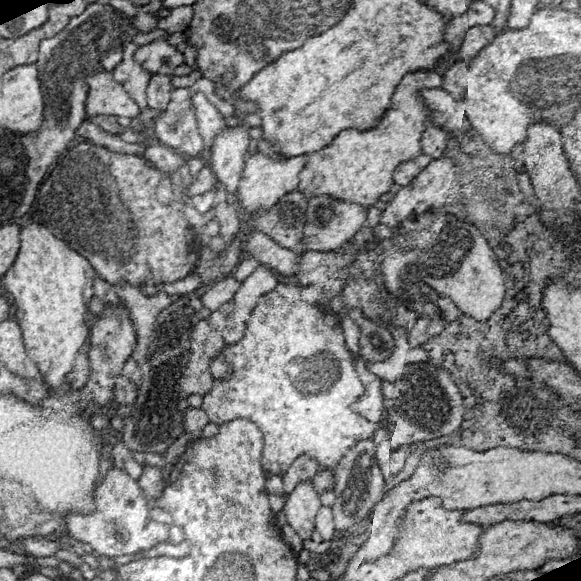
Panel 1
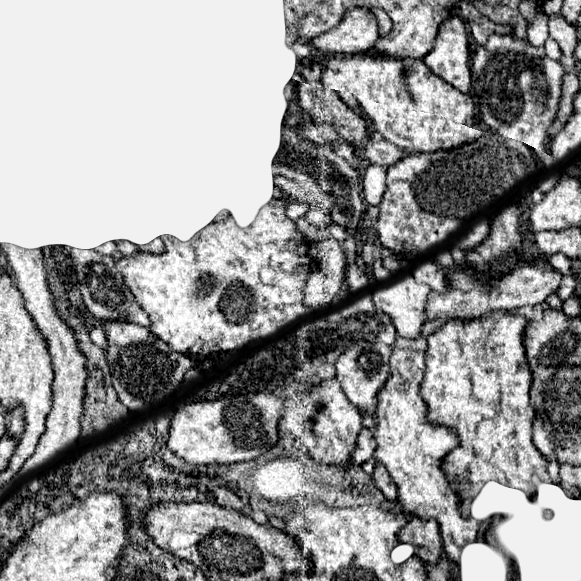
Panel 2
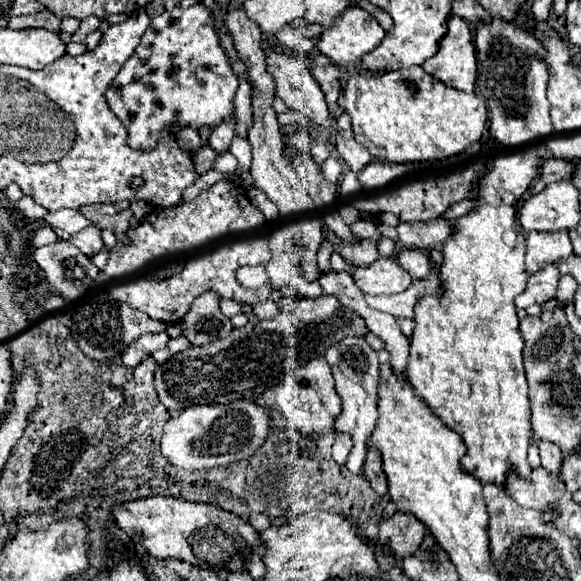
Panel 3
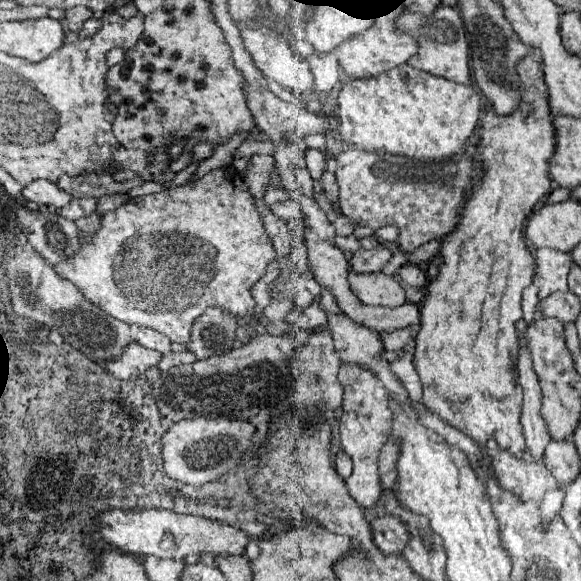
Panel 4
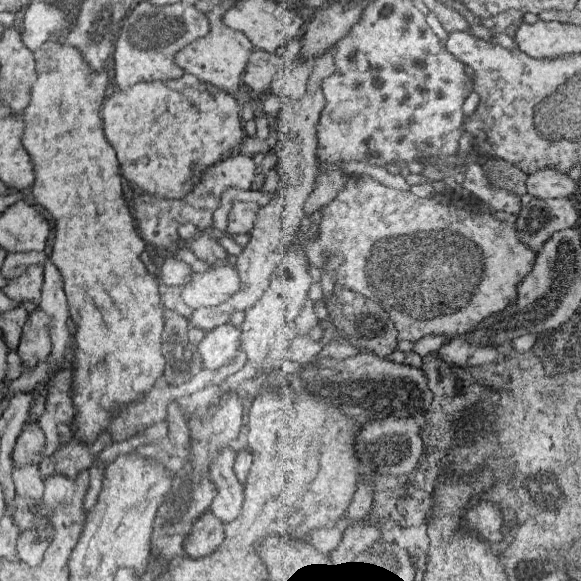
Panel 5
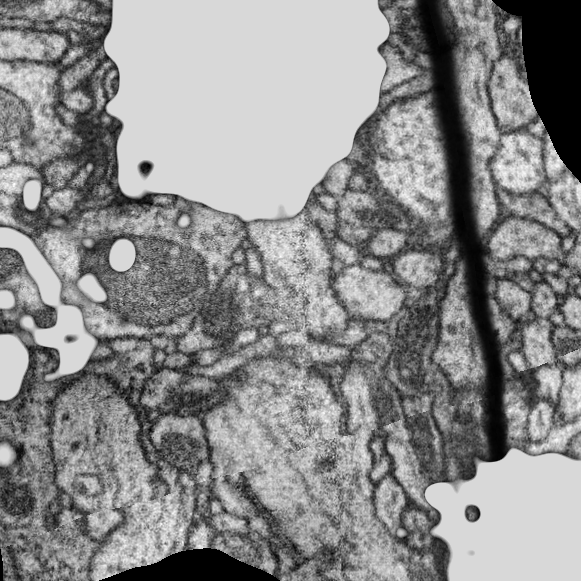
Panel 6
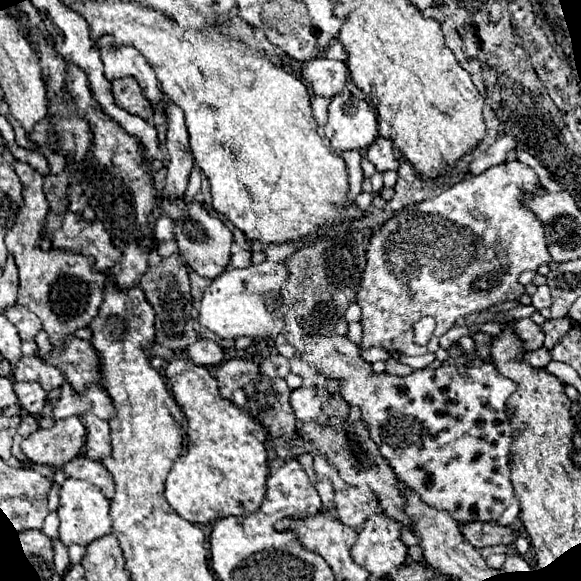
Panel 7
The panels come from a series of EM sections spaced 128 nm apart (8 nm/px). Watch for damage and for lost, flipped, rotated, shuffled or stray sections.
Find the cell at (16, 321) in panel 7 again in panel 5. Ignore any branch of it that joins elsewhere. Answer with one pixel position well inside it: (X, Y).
(7, 430)

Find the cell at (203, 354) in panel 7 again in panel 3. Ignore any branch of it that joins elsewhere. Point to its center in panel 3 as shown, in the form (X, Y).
(417, 263)

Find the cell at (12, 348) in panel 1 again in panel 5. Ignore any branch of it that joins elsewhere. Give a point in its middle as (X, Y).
(267, 26)

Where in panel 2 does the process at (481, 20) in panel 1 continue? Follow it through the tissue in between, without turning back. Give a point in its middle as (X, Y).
(414, 451)

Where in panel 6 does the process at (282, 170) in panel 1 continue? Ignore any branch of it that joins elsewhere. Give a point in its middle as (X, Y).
(370, 295)

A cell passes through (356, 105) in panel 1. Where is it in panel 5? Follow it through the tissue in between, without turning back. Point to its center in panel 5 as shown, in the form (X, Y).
(116, 306)

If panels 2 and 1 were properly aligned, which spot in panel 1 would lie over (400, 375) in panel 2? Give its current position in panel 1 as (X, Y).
(327, 175)

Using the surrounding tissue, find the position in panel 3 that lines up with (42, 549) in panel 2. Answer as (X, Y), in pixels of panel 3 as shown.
(30, 545)

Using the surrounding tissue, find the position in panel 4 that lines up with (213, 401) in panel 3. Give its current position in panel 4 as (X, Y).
(219, 416)

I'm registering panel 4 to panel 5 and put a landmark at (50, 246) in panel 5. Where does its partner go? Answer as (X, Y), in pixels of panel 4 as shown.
(530, 246)

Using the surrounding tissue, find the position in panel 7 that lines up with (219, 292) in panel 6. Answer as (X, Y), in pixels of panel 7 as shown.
(359, 266)

